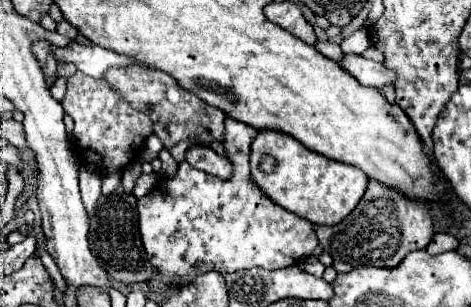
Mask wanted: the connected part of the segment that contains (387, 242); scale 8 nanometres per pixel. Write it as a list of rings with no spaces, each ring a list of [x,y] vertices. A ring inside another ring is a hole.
[[[370,181],[362,201],[356,209],[338,225],[316,227],[322,249],[336,261],[350,263],[352,267],[378,265],[378,267],[396,267],[400,261],[412,253],[426,249],[434,231],[432,219],[426,203],[410,201],[398,191],[384,187],[378,181]]]

